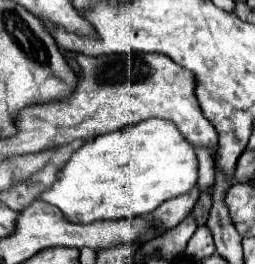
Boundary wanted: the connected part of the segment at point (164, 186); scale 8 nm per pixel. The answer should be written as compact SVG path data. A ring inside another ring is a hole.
M151 118L135 126L97 136L85 142L61 168L55 184L47 188L39 200L57 206L65 220L89 224L95 220L121 220L135 218L153 212L165 200L189 192L197 184L197 158L193 146L181 136L181 132L167 120Z

